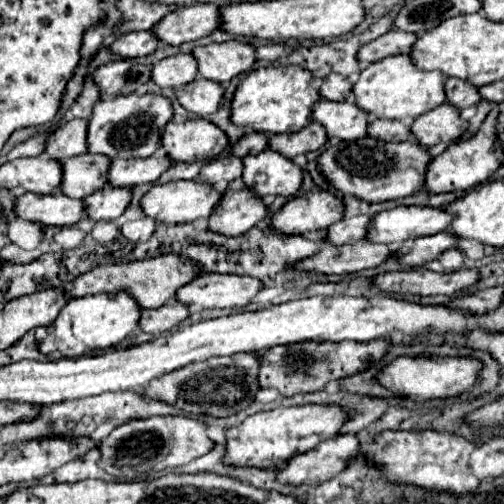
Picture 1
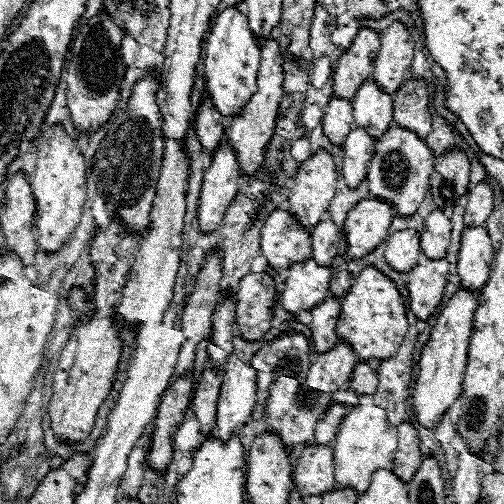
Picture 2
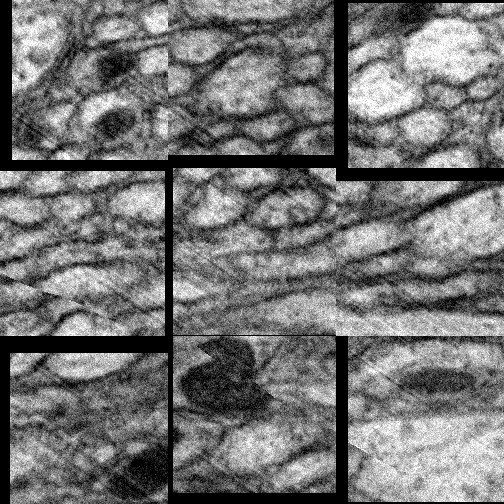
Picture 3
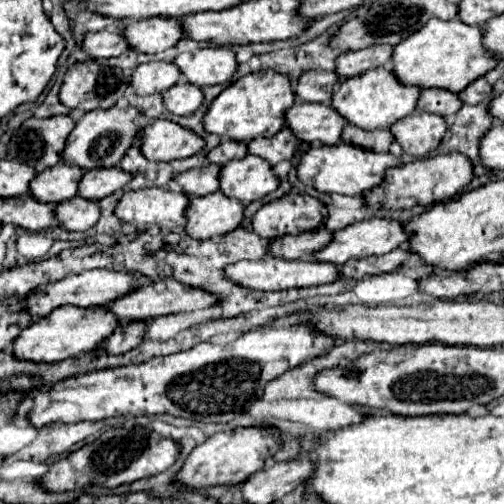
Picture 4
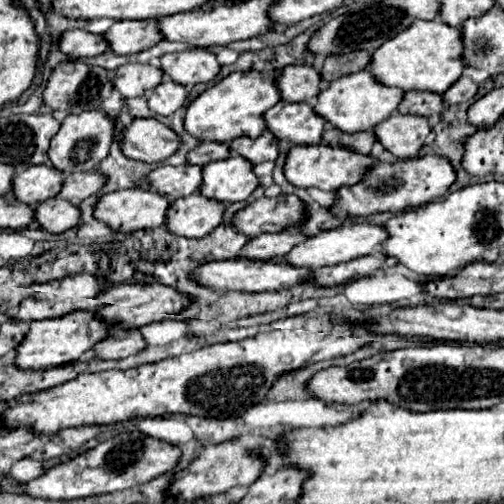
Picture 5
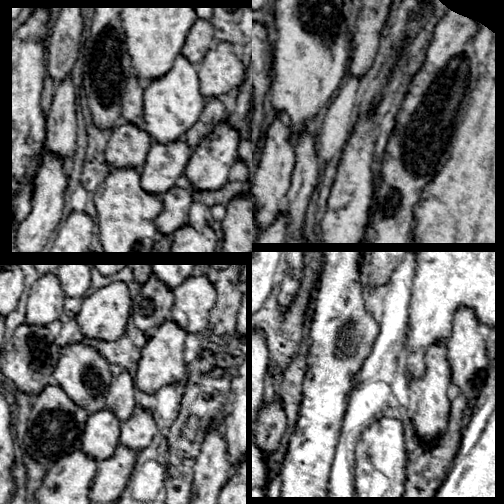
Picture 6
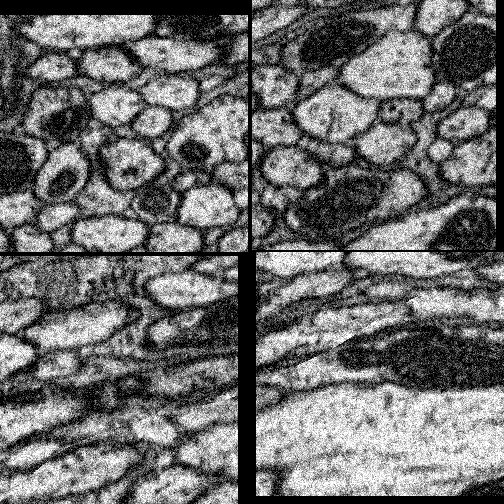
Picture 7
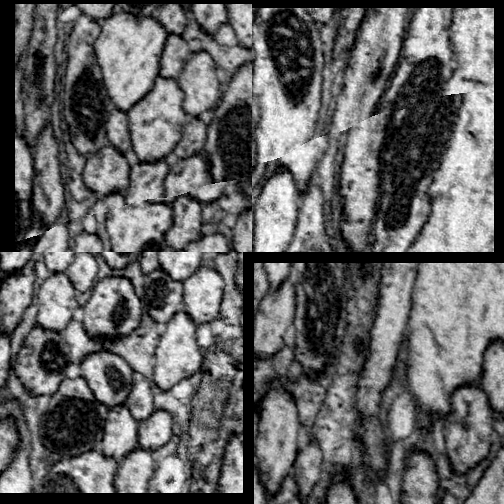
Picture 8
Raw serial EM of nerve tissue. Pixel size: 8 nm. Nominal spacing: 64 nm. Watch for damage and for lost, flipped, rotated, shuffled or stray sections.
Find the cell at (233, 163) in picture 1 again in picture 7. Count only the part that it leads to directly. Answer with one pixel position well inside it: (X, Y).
(155, 204)

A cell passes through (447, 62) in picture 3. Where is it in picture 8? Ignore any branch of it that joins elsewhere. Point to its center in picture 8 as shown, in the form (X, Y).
(130, 47)

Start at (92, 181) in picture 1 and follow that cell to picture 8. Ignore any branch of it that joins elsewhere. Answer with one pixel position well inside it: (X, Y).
(121, 435)

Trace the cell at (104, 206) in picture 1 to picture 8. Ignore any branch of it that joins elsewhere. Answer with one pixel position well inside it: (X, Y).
(154, 432)

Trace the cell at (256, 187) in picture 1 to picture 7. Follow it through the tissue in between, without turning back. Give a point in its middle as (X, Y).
(206, 207)

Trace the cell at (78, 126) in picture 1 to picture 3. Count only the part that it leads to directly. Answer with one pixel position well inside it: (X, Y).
(48, 129)

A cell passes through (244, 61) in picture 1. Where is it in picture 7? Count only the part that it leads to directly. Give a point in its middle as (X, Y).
(174, 92)

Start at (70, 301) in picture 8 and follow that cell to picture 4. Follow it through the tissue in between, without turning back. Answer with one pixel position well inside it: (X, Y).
(152, 78)

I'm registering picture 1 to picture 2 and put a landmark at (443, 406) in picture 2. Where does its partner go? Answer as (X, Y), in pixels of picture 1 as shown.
(325, 3)

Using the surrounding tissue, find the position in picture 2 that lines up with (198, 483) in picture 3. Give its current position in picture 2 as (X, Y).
(45, 93)

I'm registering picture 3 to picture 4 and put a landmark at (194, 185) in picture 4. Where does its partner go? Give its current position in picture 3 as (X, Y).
(186, 177)

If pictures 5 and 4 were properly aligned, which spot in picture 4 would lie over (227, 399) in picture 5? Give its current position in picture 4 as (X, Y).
(216, 398)

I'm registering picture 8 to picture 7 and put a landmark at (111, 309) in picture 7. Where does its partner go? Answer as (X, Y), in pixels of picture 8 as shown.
(270, 383)

